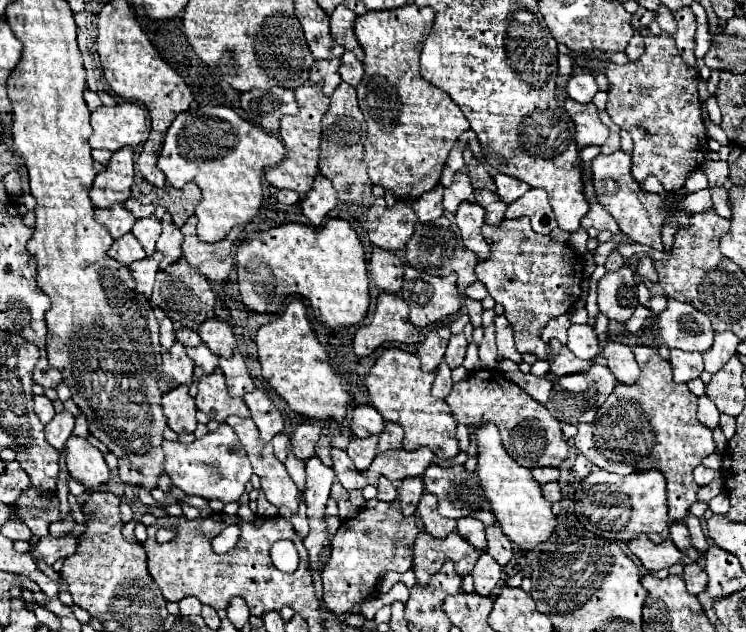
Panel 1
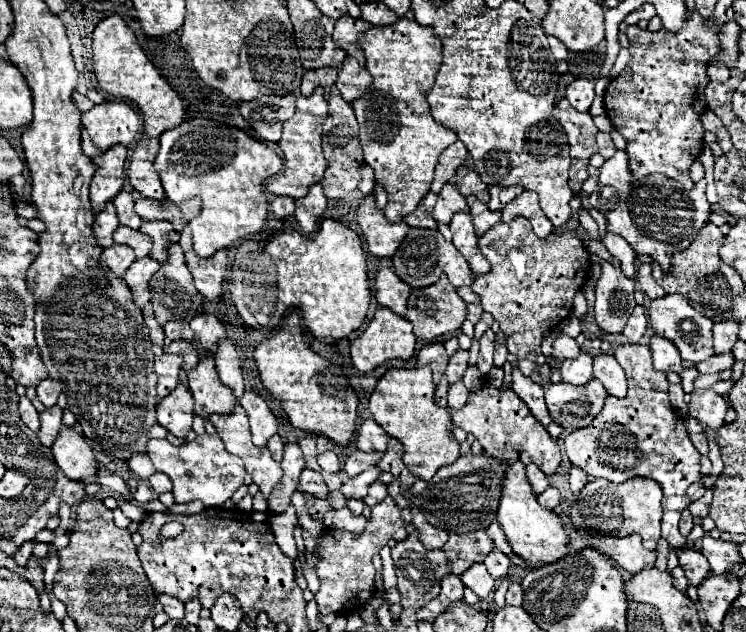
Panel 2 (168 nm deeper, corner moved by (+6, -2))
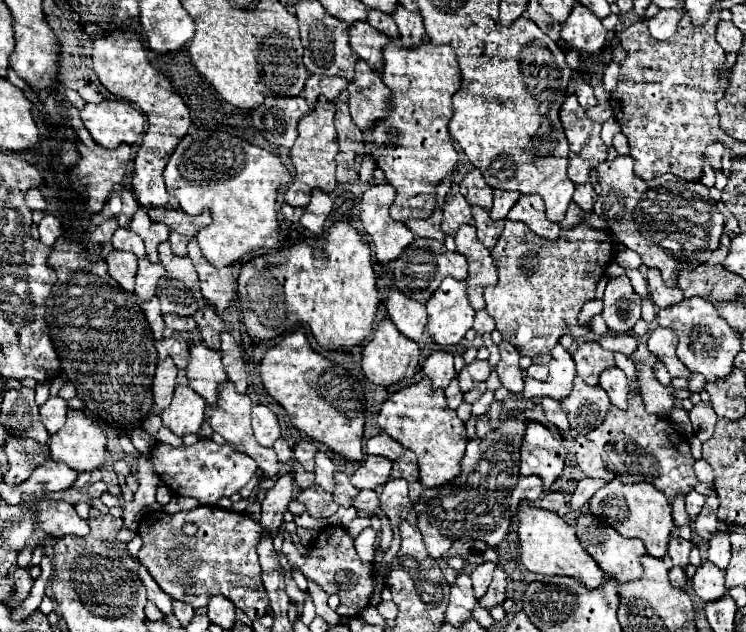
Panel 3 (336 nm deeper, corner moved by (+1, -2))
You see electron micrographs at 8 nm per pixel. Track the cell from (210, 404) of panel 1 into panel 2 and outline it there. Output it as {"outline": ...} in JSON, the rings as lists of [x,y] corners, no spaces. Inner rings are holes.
{"outline":[[[201,358],[197,368],[189,370],[187,376],[197,416],[209,418],[211,414],[231,414],[235,410],[237,396],[219,380],[213,358]]]}

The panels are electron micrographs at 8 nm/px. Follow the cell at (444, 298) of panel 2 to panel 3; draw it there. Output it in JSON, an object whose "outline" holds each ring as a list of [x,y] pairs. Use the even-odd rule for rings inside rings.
{"outline":[[[444,278],[440,288],[426,302],[428,332],[440,346],[458,344],[472,328],[474,308],[468,302],[466,284]]]}

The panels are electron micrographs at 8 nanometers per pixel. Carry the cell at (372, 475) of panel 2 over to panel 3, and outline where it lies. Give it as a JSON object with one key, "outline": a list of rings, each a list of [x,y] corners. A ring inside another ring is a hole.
{"outline":[[[336,472],[334,474],[334,490],[332,490],[332,496],[334,496],[334,502],[338,506],[350,506],[350,496],[354,496],[354,492],[358,492],[352,484],[350,484],[350,478],[342,472]]]}

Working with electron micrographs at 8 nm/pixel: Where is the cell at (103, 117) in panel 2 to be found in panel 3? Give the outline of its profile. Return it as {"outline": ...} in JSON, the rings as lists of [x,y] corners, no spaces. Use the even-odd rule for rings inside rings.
{"outline":[[[102,100],[98,104],[86,104],[80,110],[80,120],[94,142],[104,148],[136,144],[144,132],[142,112],[124,100]]]}

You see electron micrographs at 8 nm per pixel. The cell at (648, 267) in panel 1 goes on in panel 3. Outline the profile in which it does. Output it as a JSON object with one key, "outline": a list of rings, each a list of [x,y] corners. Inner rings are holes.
{"outline":[[[646,270],[646,280],[648,280],[648,288],[650,288],[650,298],[658,308],[668,308],[668,306],[676,306],[684,300],[682,290],[678,288],[668,288],[660,276],[660,272],[654,270]]]}

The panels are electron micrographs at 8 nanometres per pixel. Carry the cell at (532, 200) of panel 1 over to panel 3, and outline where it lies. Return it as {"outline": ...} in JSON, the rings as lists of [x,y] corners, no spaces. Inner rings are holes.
{"outline":[[[538,194],[530,196],[520,196],[514,208],[508,212],[508,220],[518,220],[524,222],[532,232],[536,232],[542,238],[548,240],[558,240],[560,236],[560,226],[556,222],[550,222],[544,214],[544,204]]]}

